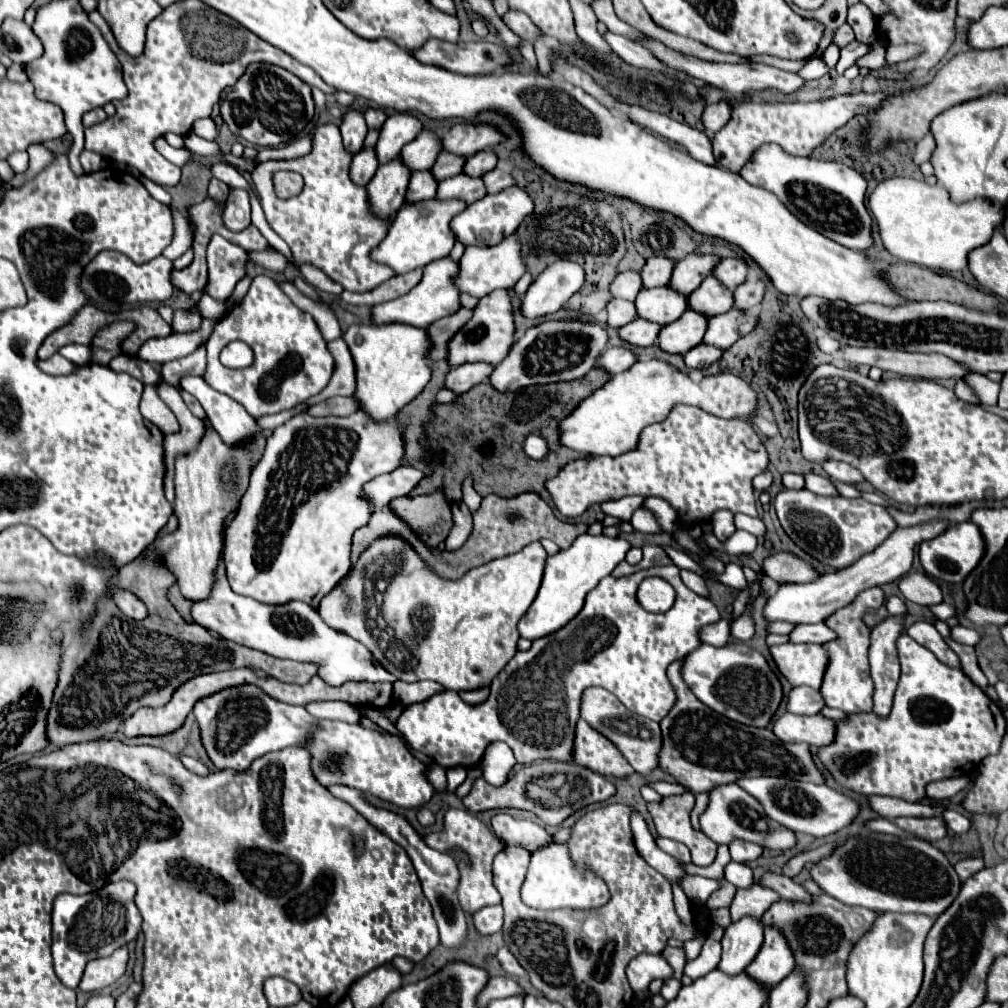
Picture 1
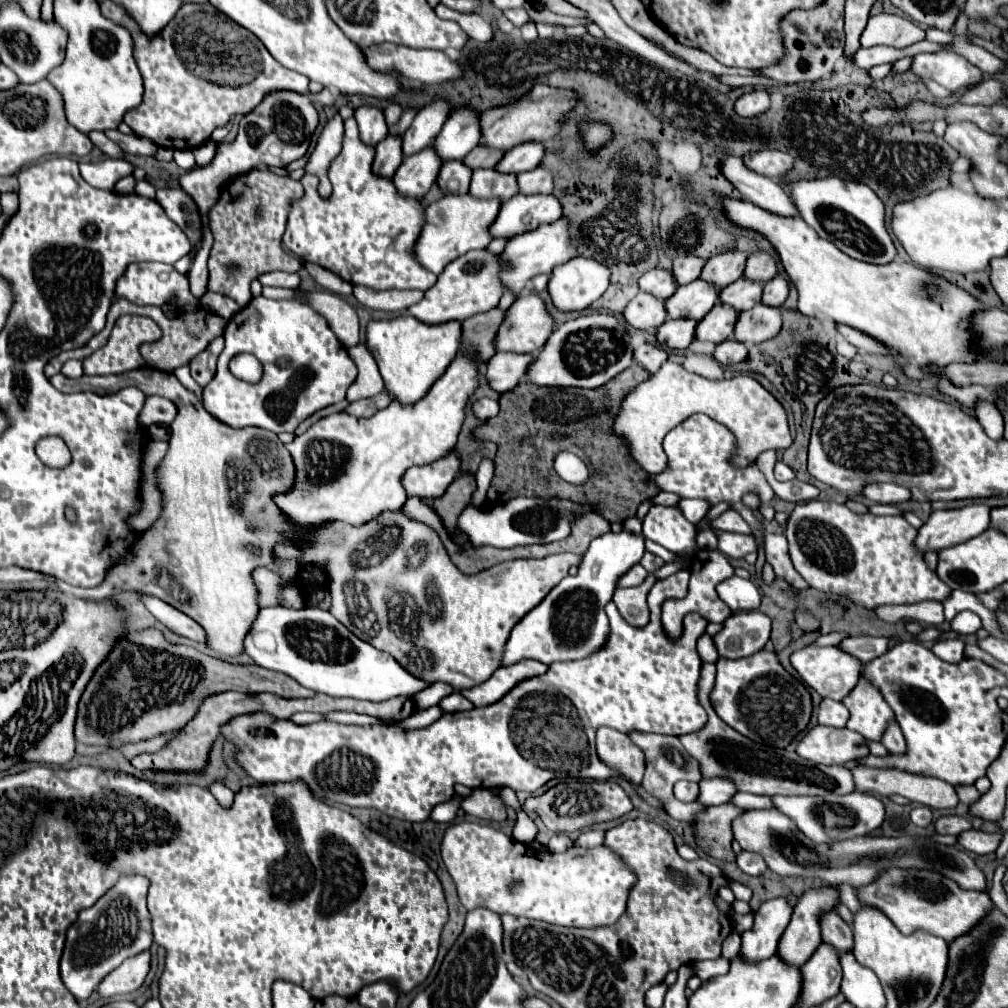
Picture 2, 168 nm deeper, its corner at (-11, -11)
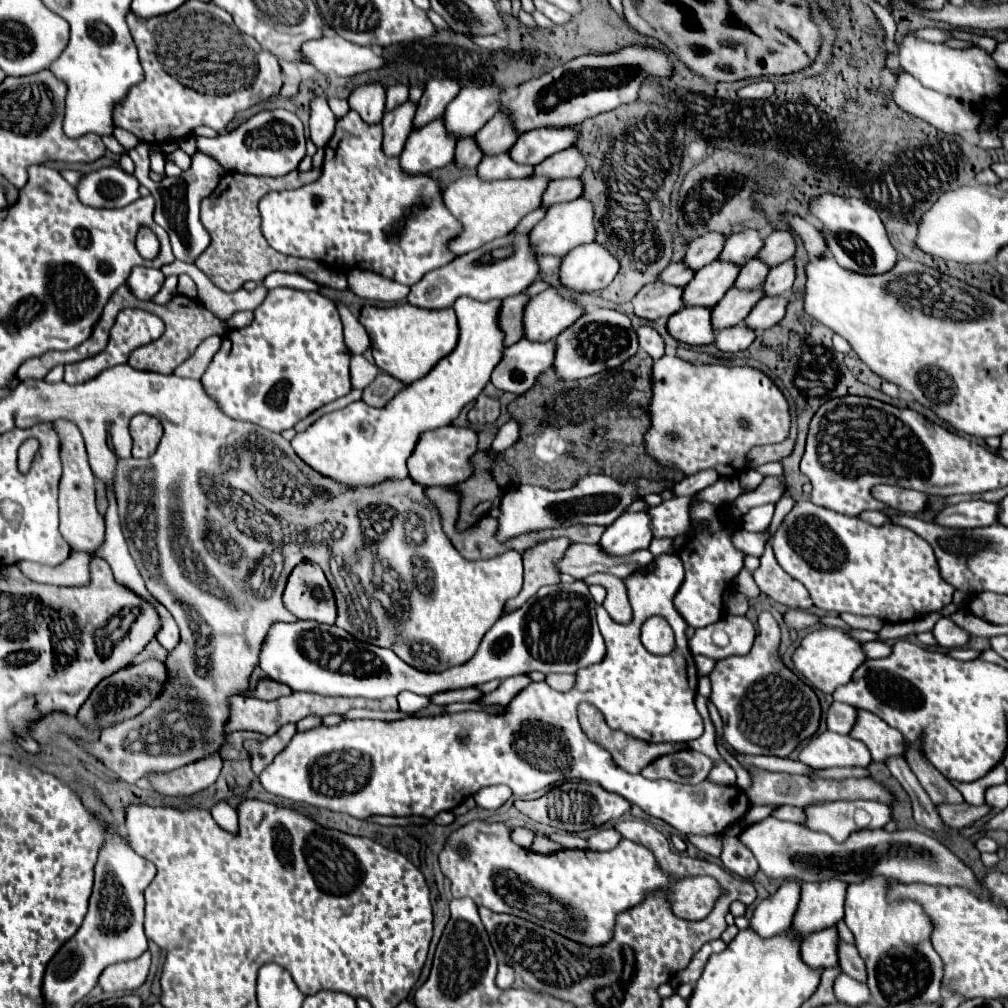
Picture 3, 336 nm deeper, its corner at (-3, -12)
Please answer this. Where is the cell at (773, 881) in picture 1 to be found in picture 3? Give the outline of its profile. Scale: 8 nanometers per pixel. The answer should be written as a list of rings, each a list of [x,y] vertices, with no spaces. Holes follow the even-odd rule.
[[[842,942],[840,950],[838,950],[838,958],[840,958],[840,968],[844,974],[848,974],[850,978],[854,978],[858,982],[866,982],[864,960],[860,958],[860,954],[856,952],[856,948],[852,944]]]

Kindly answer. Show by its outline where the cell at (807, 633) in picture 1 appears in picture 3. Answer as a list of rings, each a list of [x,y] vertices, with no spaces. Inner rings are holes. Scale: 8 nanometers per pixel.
[[[866,642],[864,652],[868,658],[886,658],[892,654],[892,646],[888,642]]]

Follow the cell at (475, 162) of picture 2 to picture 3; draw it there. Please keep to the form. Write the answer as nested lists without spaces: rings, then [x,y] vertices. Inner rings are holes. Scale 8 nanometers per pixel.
[[[500,110],[484,124],[484,128],[476,134],[476,140],[480,148],[484,148],[484,154],[500,154],[510,150],[516,144],[518,136],[520,132],[516,132],[508,112]]]

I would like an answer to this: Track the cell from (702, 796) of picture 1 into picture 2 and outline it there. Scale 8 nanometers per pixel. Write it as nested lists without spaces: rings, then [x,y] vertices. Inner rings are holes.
[[[736,793],[730,799],[730,803],[736,807],[742,807],[742,809],[768,809],[768,807],[772,807],[772,801],[768,797],[756,797],[750,793]]]

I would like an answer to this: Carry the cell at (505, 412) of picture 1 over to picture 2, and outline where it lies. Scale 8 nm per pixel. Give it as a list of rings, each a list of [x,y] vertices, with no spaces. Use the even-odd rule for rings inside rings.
[[[630,365],[600,389],[532,387],[530,383],[520,381],[512,391],[502,393],[498,399],[500,413],[472,431],[478,441],[494,441],[500,449],[498,461],[494,463],[494,481],[490,485],[488,501],[496,505],[506,503],[512,497],[560,497],[580,505],[590,505],[588,489],[598,489],[602,495],[608,495],[608,499],[594,505],[596,513],[610,523],[624,523],[634,517],[638,505],[644,499],[654,497],[658,487],[648,483],[648,473],[632,463],[624,443],[610,435],[610,427],[624,395],[646,377],[646,371]],[[524,443],[534,445],[536,453],[524,453]],[[558,451],[572,451],[588,465],[590,477],[586,483],[570,485],[556,475],[552,461]]]

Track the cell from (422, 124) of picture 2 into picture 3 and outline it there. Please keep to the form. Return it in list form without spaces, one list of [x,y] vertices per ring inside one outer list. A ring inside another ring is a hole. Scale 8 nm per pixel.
[[[448,78],[428,80],[424,96],[418,102],[414,128],[420,128],[420,126],[444,116],[446,106],[450,104],[452,98],[458,96],[458,92],[460,92],[460,86],[456,80],[448,80]]]

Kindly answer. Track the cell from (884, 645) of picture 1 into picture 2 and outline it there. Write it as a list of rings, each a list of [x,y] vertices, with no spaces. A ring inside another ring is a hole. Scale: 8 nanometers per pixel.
[[[892,719],[882,735],[882,745],[888,749],[888,753],[904,753],[906,749],[906,741],[904,735],[900,731],[900,725],[896,719]]]

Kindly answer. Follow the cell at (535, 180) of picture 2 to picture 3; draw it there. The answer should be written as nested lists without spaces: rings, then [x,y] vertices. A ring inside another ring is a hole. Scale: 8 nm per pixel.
[[[568,148],[538,164],[534,174],[544,174],[550,176],[550,180],[554,180],[562,176],[580,176],[584,170],[586,170],[584,154],[578,152],[576,148]]]

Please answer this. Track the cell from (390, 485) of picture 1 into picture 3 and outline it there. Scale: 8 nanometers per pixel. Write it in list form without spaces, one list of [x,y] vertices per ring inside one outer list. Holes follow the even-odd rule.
[[[446,426],[422,432],[418,438],[418,444],[408,458],[408,472],[412,480],[418,480],[418,484],[424,486],[442,486],[442,484],[460,484],[468,480],[474,472],[474,466],[470,458],[478,450],[478,434],[472,428],[458,428],[458,426]]]

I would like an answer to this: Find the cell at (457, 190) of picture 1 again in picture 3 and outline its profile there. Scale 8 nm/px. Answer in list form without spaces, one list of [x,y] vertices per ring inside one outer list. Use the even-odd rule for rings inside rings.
[[[508,152],[496,154],[496,156],[484,156],[484,160],[478,166],[478,176],[482,180],[504,180],[504,178],[524,178],[532,176],[534,166],[518,164],[510,158]]]

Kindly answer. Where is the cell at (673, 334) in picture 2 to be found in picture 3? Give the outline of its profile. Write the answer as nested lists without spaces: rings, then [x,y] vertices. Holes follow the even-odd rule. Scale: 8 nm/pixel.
[[[684,306],[680,312],[672,314],[668,320],[670,334],[690,346],[702,346],[714,342],[712,308],[704,306]]]

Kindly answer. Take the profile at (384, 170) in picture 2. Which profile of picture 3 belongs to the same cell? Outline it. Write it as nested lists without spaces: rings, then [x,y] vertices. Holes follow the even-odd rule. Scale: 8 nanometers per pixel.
[[[406,100],[398,108],[384,114],[384,120],[382,120],[382,126],[384,126],[384,152],[388,156],[400,156],[400,152],[404,148],[404,142],[406,142],[408,134],[414,128],[412,120],[414,120],[416,108],[418,108],[418,104]]]

